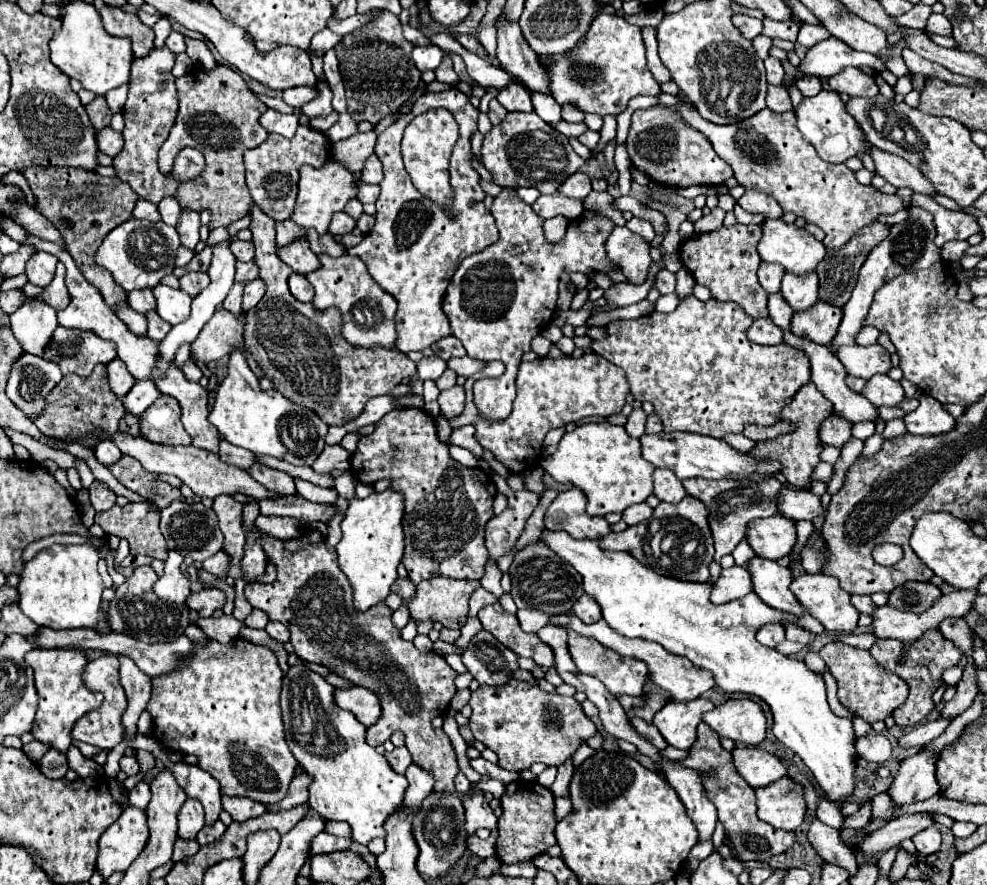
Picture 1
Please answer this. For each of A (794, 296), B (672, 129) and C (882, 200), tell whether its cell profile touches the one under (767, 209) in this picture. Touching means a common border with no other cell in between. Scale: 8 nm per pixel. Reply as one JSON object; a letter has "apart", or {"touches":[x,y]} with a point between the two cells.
{"A":"apart","B":"apart","C":{"touches":[769,194]}}

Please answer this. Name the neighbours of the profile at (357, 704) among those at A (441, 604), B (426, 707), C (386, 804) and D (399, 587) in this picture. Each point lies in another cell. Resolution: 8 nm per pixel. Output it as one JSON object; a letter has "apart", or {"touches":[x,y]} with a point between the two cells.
{"A":"apart","B":{"touches":[377,698]},"C":{"touches":[347,710]},"D":"apart"}

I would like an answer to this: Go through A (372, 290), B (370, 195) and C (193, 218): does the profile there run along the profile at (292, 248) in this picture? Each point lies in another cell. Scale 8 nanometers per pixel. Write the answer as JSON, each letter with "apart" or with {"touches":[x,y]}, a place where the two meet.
{"A":{"touches":[316,268]},"B":"apart","C":"apart"}

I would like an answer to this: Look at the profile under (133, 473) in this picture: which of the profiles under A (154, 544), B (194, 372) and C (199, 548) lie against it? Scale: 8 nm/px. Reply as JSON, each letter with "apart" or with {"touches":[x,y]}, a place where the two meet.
{"A":{"touches":[152,503]},"B":"apart","C":{"touches":[170,504]}}

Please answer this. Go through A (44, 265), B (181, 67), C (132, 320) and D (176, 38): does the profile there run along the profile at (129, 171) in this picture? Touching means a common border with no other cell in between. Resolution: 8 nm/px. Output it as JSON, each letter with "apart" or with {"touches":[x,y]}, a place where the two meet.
{"A":"apart","B":{"touches":[173,66]},"C":"apart","D":{"touches":[169,49]}}

